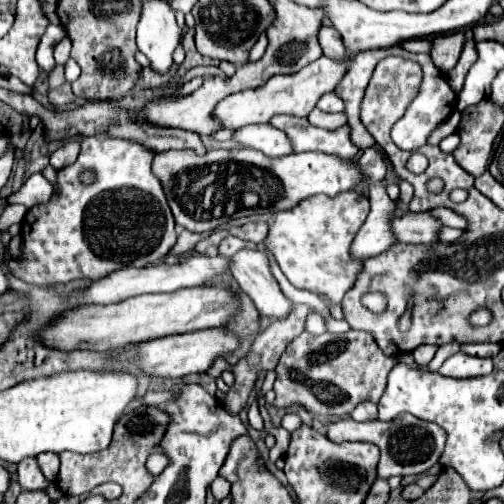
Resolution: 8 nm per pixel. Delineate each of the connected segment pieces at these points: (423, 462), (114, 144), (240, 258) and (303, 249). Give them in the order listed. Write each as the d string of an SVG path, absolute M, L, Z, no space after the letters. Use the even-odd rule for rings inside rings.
M410 414L396 416L392 422L370 420L370 422L356 422L350 416L342 420L334 420L326 424L326 436L332 442L372 442L382 448L382 458L377 466L378 478L392 478L392 476L418 476L428 472L438 464L438 458L444 450L446 432L426 420L420 420Z
M92 136L84 138L80 156L74 164L58 170L56 176L56 192L44 204L36 204L28 210L22 226L24 226L24 254L20 262L10 260L8 270L36 286L54 286L66 284L78 278L100 280L110 272L116 272L124 266L142 268L164 258L172 246L176 244L174 218L162 188L162 182L152 172L154 150L146 150L144 144L124 140L124 138L108 138L108 136ZM82 170L94 170L96 182L92 186L84 186L78 176Z
M240 250L232 258L232 276L238 286L252 298L260 316L286 320L292 314L292 302L284 296L276 278L272 276L264 252Z
M354 190L342 192L334 198L314 196L302 200L288 212L278 212L270 224L270 232L264 240L264 248L270 250L290 280L292 286L316 294L328 308L342 304L344 294L354 286L358 272L362 272L364 260L350 254L350 244L364 224L368 214L368 198Z

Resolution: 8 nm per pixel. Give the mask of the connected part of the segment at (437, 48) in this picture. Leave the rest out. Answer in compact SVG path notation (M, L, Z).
M462 32L436 36L436 38L432 38L432 52L430 52L430 56L432 56L436 68L440 72L448 74L456 66L462 48L464 48L464 34Z

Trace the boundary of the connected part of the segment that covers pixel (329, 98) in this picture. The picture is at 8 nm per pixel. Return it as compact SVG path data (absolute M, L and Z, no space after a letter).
M334 92L322 96L322 98L318 100L318 108L320 108L322 112L344 112L344 104L342 104L342 100L340 100Z

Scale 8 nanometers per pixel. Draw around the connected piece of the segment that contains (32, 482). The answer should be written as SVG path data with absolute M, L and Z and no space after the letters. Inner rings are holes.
M26 458L18 464L18 484L22 490L34 492L34 490L46 490L50 482L46 480L46 476L42 476L36 458Z

